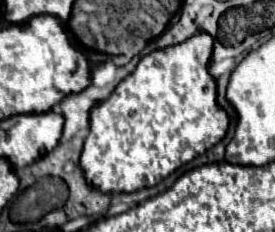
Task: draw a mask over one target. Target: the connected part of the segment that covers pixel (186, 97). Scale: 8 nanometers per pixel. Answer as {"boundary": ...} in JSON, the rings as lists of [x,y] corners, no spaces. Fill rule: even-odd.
{"boundary":[[[206,31],[192,35],[182,43],[156,49],[140,59],[136,69],[118,83],[108,99],[92,107],[90,133],[84,141],[84,151],[80,157],[88,183],[100,187],[104,193],[132,193],[142,187],[154,187],[178,167],[190,163],[196,155],[206,153],[226,137],[230,115],[216,101],[216,79],[208,71],[212,49],[214,39]]]}

